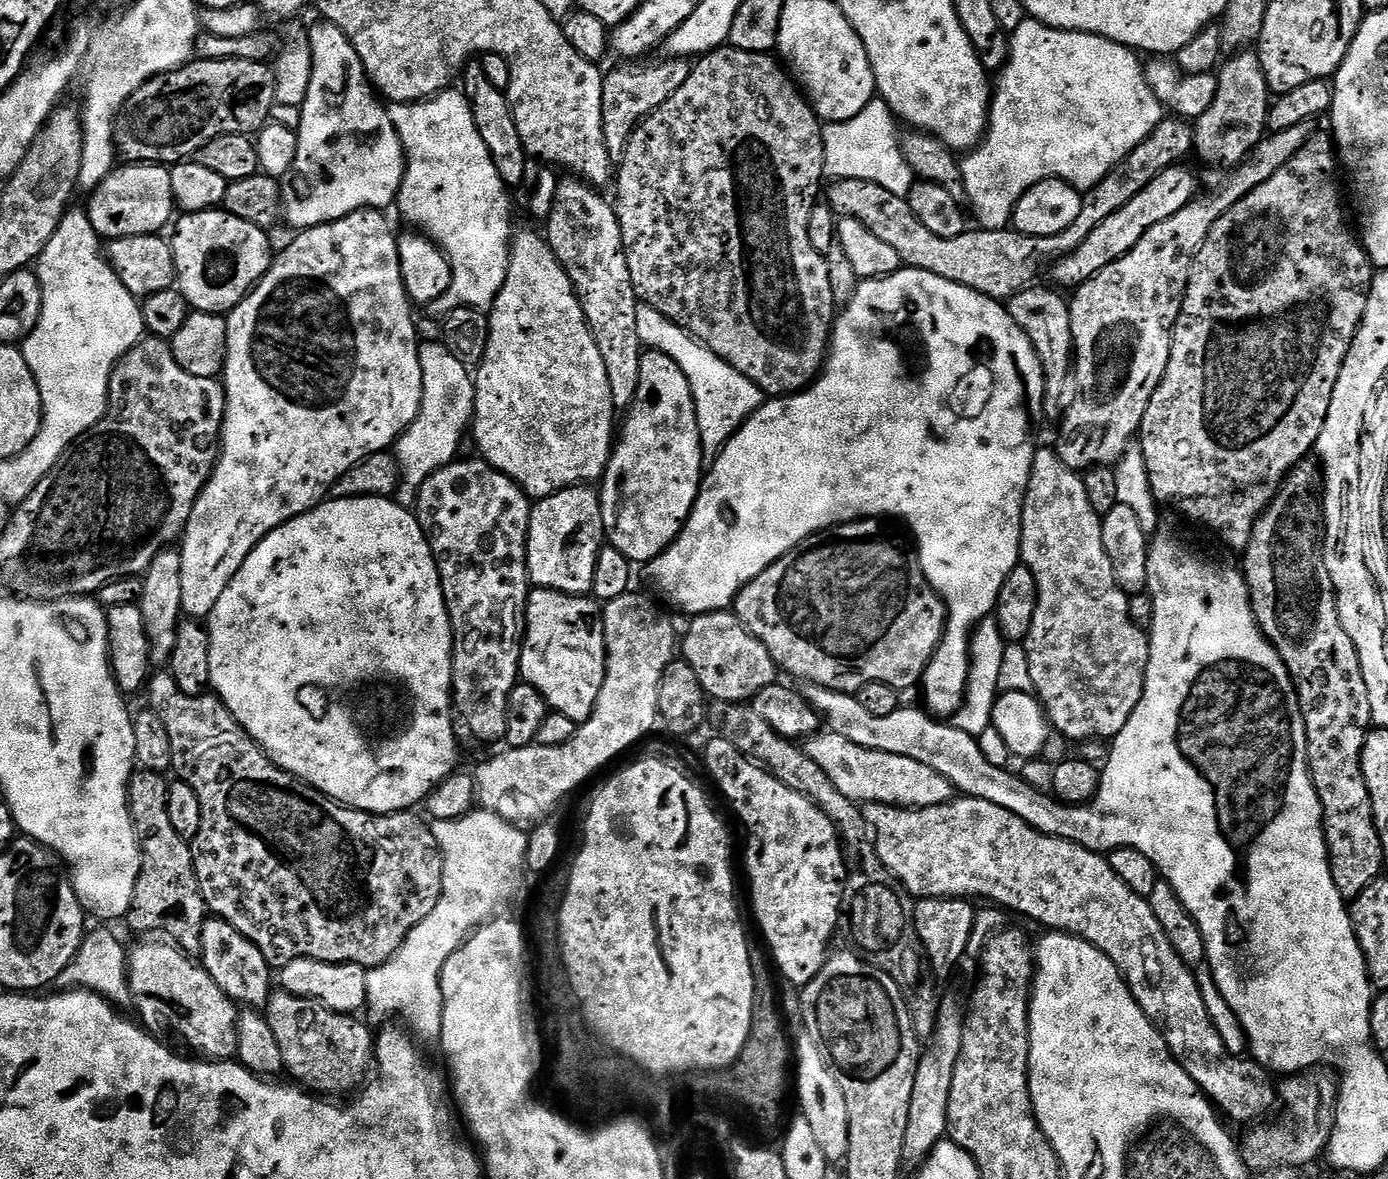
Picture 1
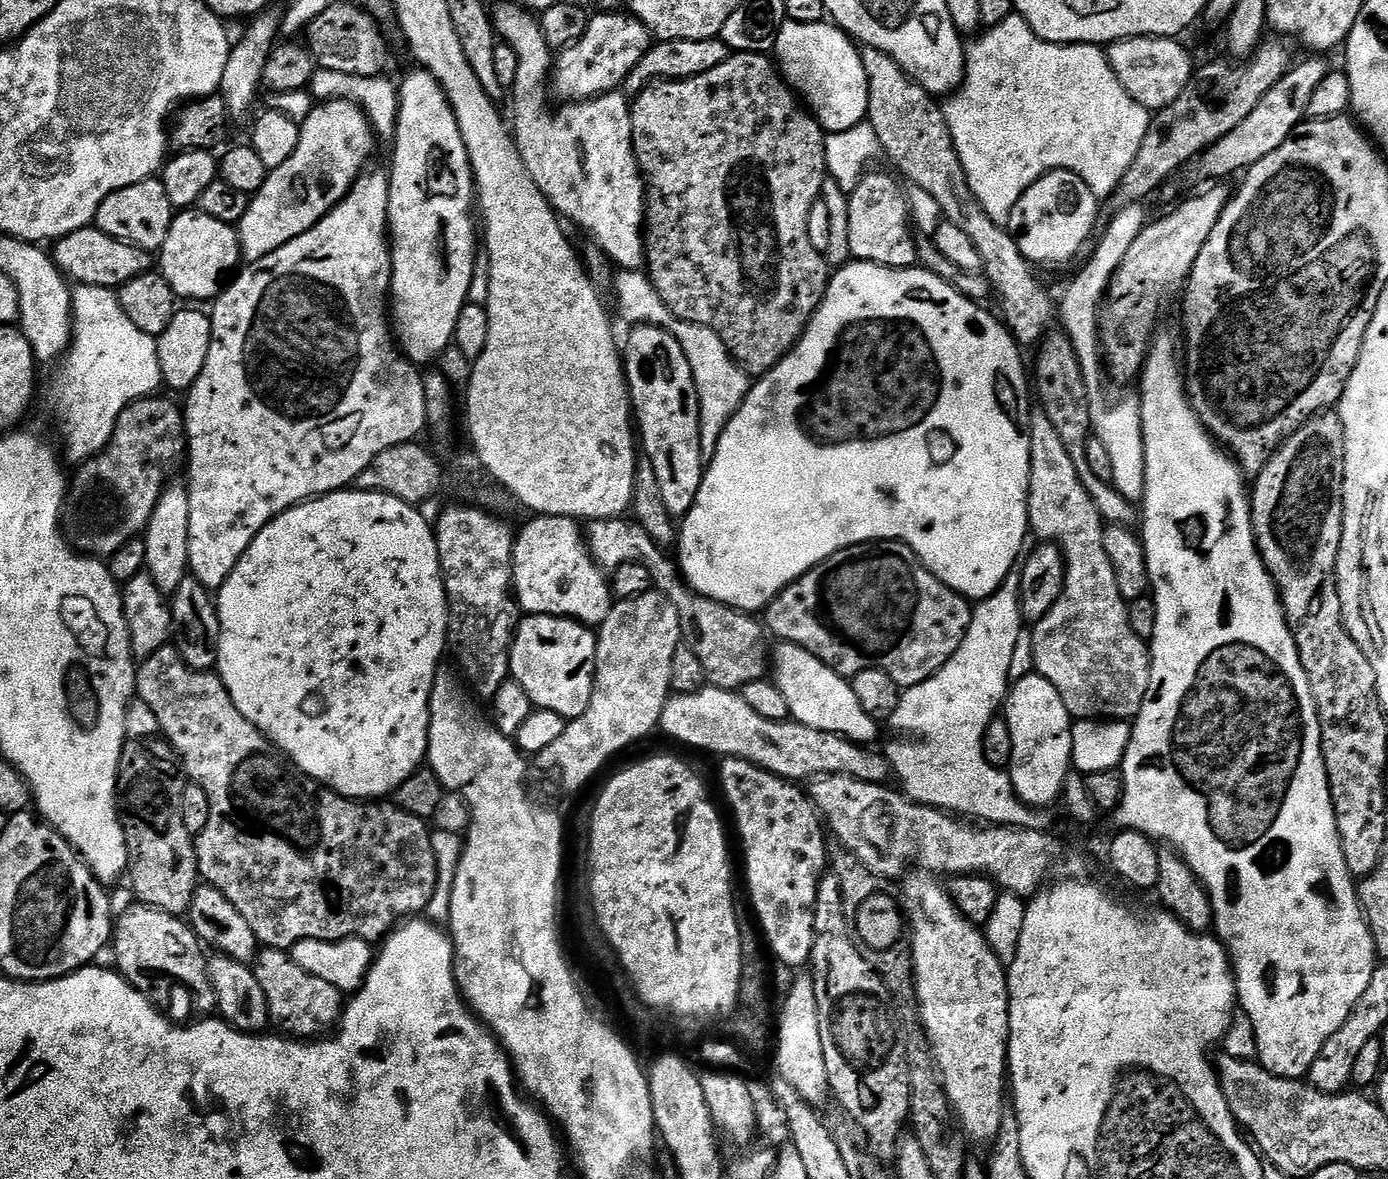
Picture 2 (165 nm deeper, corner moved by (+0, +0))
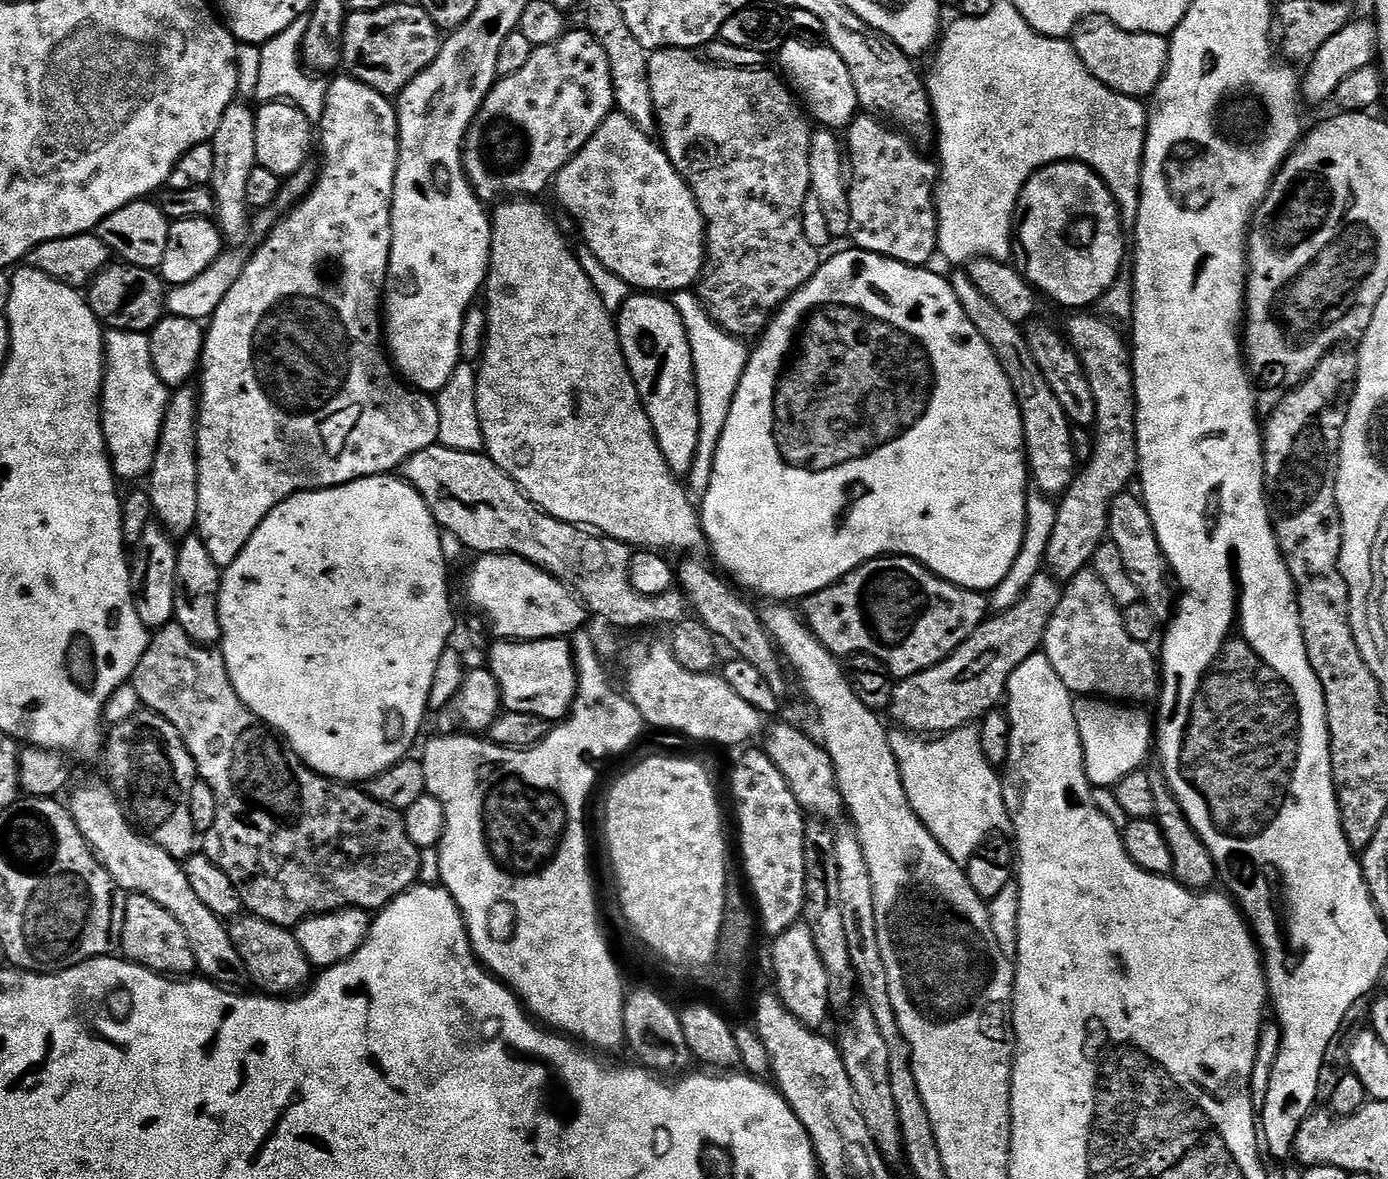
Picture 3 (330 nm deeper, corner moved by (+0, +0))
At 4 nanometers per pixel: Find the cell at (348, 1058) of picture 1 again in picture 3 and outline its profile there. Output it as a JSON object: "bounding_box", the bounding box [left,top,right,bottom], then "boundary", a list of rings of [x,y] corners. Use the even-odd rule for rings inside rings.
{"bounding_box":[228,914,314,998],"boundary":[[[248,914],[243,918],[233,919],[228,933],[244,960],[251,983],[256,983],[263,995],[288,998],[309,987],[314,969],[306,954],[302,954],[302,946],[298,946],[295,931]]]}

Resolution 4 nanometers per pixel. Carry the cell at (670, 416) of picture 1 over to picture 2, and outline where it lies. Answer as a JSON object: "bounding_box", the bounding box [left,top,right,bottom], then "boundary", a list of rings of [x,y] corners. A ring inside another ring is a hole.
{"bounding_box":[622,324,706,518],"boundary":[[[649,324],[633,327],[628,341],[622,344],[622,363],[624,375],[628,378],[628,394],[632,397],[634,420],[638,425],[638,440],[647,459],[652,465],[658,480],[658,490],[668,513],[673,518],[683,518],[694,506],[694,498],[704,477],[706,461],[700,453],[700,403],[694,386],[694,374],[682,346],[666,330]]]}

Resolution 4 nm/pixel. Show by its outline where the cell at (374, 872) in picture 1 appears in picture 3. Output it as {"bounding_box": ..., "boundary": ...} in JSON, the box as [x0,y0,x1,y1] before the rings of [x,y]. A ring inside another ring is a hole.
{"bounding_box":[130,622,422,930],"boundary":[[[174,622],[167,624],[165,628],[157,628],[151,633],[146,654],[142,654],[142,662],[138,662],[130,683],[134,686],[134,690],[138,690],[138,698],[147,711],[156,712],[162,718],[166,718],[166,722],[170,722],[180,731],[188,753],[196,763],[199,779],[205,780],[210,786],[210,790],[214,790],[214,798],[218,798],[218,818],[214,818],[214,826],[210,826],[210,830],[203,833],[202,852],[203,855],[210,858],[210,862],[214,862],[214,866],[218,866],[218,870],[222,870],[222,874],[226,874],[226,878],[230,878],[230,882],[234,882],[240,895],[241,905],[251,915],[292,930],[297,924],[307,920],[309,916],[321,916],[324,912],[337,912],[343,908],[361,908],[366,913],[375,914],[419,881],[422,850],[418,846],[414,846],[414,842],[410,842],[410,834],[406,834],[404,814],[390,806],[382,806],[382,802],[374,802],[374,798],[370,798],[367,791],[361,790],[359,787],[342,784],[338,780],[328,780],[307,768],[296,757],[296,753],[285,747],[245,706],[242,698],[238,698],[238,694],[230,682],[230,674],[226,670],[223,651],[212,646],[195,644],[190,638],[190,634],[186,634],[186,630],[182,630],[182,626],[178,626]]]}

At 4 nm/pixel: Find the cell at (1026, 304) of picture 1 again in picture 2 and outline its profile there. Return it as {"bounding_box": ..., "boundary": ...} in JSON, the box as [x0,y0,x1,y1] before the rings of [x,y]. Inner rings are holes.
{"bounding_box":[1034,333,1138,528],"boundary":[[[1049,333],[1037,347],[1038,354],[1034,364],[1034,394],[1038,396],[1039,409],[1044,416],[1053,423],[1054,430],[1058,433],[1058,438],[1062,441],[1062,446],[1066,449],[1066,454],[1070,457],[1070,462],[1074,465],[1074,470],[1078,473],[1078,482],[1086,486],[1086,494],[1094,502],[1098,514],[1102,517],[1105,525],[1121,524],[1124,528],[1132,528],[1135,520],[1138,520],[1138,508],[1133,501],[1122,498],[1118,490],[1112,483],[1102,482],[1102,478],[1097,478],[1090,470],[1090,465],[1086,459],[1086,442],[1092,434],[1092,419],[1089,414],[1088,391],[1085,388],[1084,379],[1081,378],[1080,363],[1074,354],[1073,344],[1065,333]]]}

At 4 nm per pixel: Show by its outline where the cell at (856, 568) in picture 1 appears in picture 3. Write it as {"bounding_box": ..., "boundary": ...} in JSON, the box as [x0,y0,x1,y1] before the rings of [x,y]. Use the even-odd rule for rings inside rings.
{"bounding_box":[802,556,990,678],"boundary":[[[882,556],[878,560],[867,560],[862,566],[858,566],[850,574],[843,576],[836,584],[831,584],[830,587],[807,597],[802,604],[802,617],[805,624],[808,625],[808,629],[818,638],[818,642],[826,650],[834,653],[838,658],[873,656],[875,660],[883,662],[884,667],[888,670],[888,675],[893,678],[913,676],[922,670],[934,667],[935,664],[941,664],[949,654],[954,650],[958,650],[958,646],[962,646],[962,642],[966,642],[966,638],[970,638],[974,634],[976,627],[984,623],[989,612],[990,600],[985,593],[973,592],[971,588],[960,588],[956,584],[949,582],[949,580],[935,576],[924,565],[916,560],[911,560],[909,556]]]}

